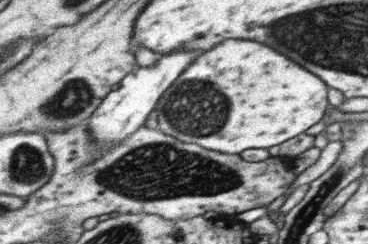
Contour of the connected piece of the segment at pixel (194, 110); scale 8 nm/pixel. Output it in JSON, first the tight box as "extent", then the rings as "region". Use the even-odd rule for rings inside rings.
{"extent":[157,41,328,153],"region":[[[222,41],[222,45],[202,53],[202,57],[198,57],[184,73],[186,77],[179,77],[182,81],[170,86],[157,105],[157,129],[166,136],[172,135],[180,141],[190,141],[220,153],[242,153],[244,149],[268,149],[280,145],[316,125],[328,107],[328,87],[322,79],[256,41]]]}

